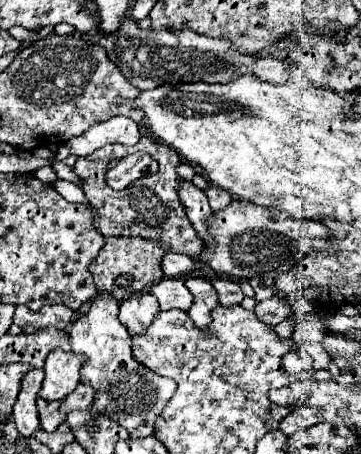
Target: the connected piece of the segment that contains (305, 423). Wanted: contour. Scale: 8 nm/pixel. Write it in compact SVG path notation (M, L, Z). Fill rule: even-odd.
M301 406L301 408L295 408L293 412L289 412L279 428L283 428L283 434L287 438L291 438L297 430L303 430L303 428L309 428L313 424L317 424L321 420L321 414L315 410L315 408L309 408L309 406Z

